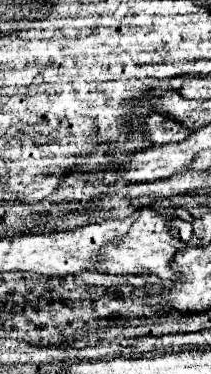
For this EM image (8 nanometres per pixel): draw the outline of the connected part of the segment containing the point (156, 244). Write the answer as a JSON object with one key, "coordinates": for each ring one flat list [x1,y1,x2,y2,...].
{"coordinates":[[139,208,137,214,139,218,133,222,129,232,119,242,111,242,97,252,99,264,93,268,93,272,99,272,99,274,155,274,157,278,165,282,175,280,175,274,169,268,169,262,171,262,171,256,175,256,175,252,183,248,183,242,169,234,167,220,171,216,155,214,151,208]]}

